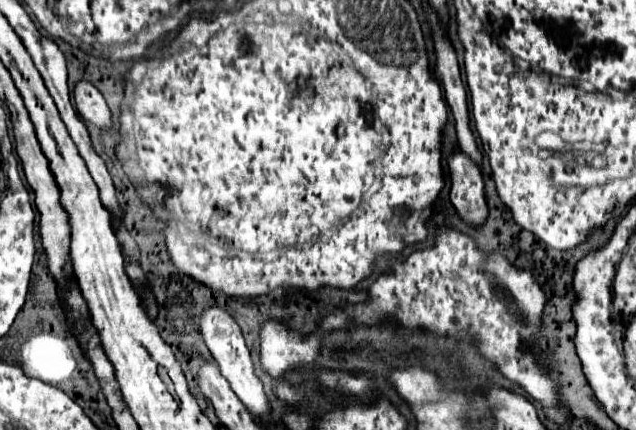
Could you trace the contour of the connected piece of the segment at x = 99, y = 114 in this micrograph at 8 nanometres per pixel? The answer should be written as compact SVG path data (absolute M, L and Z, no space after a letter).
M77 81L75 85L75 107L83 121L93 123L97 127L111 127L111 113L103 99L103 95L89 83L89 81Z

